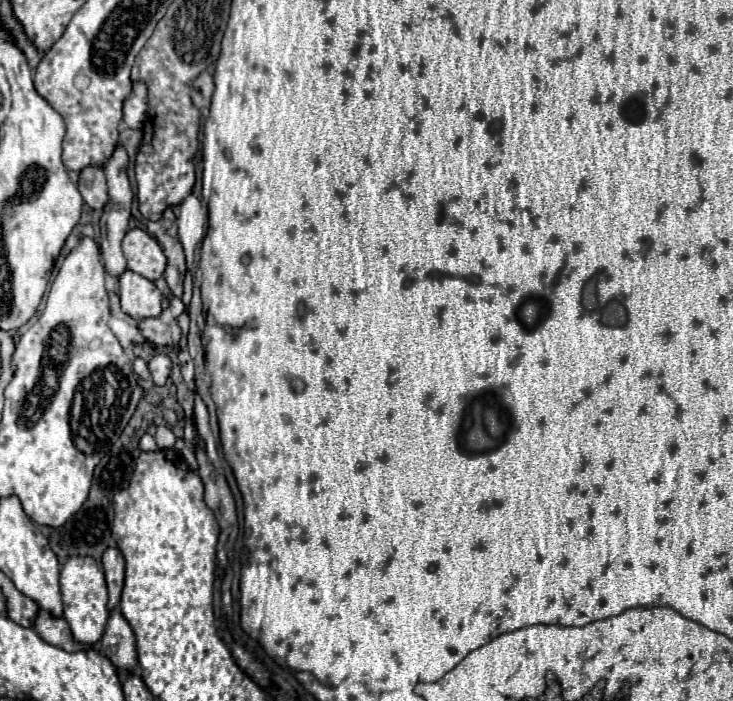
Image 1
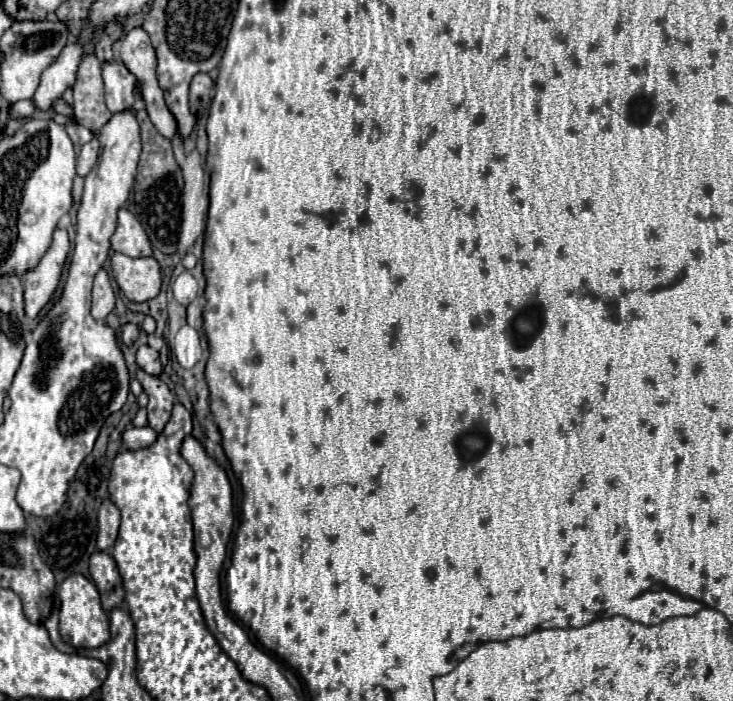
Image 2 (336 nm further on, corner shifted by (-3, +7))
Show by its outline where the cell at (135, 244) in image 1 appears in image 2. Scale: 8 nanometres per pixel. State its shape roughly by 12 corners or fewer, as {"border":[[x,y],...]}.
{"border":[[119,209],[111,249],[129,257],[153,255],[135,215]]}

